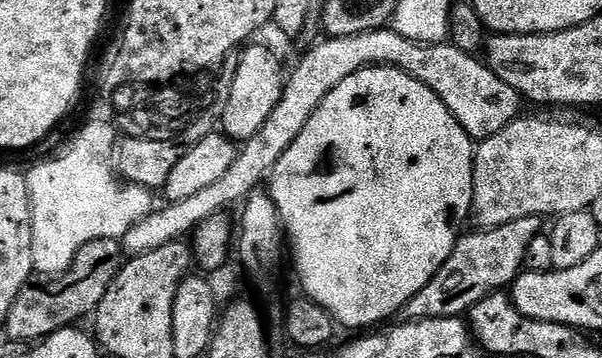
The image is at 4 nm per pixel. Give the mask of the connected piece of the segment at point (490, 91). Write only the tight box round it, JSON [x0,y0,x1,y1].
[120,26,524,258]

